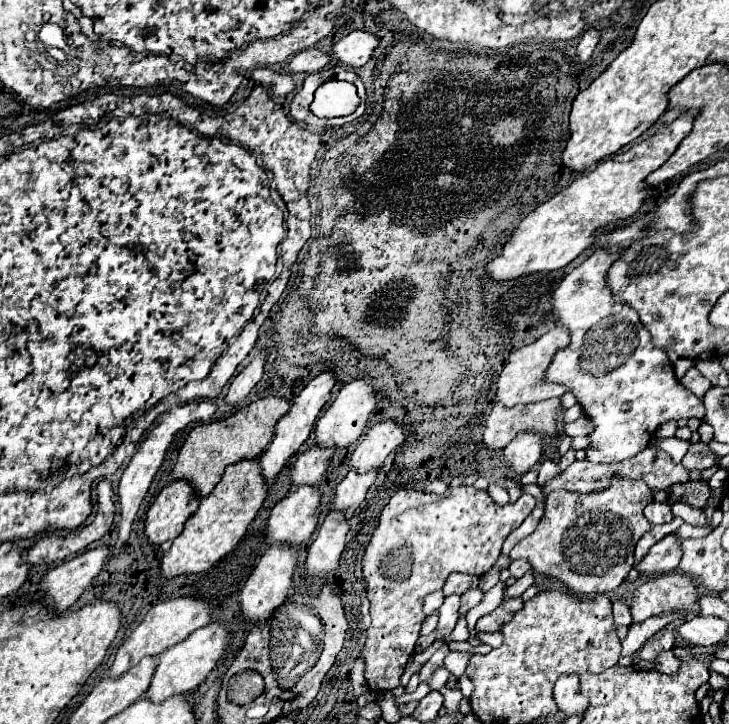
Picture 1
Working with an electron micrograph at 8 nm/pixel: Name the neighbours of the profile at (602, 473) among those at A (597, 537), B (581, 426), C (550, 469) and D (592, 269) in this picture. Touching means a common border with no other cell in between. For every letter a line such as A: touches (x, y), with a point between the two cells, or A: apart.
A: touches (579, 491)
B: apart
C: touches (550, 479)
D: touches (597, 463)

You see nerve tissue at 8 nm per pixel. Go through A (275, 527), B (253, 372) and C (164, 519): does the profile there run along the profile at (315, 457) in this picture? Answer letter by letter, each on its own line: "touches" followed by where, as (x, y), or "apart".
A: touches (305, 484)
B: apart
C: apart

